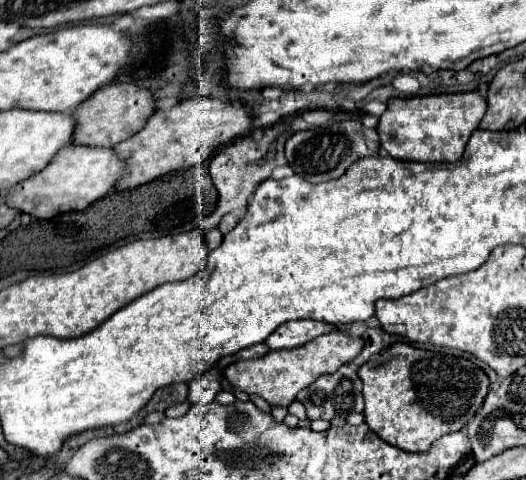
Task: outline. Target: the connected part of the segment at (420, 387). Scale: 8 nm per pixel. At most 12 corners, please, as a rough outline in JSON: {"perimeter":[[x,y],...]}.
{"perimeter":[[393,343],[359,369],[365,423],[425,453],[483,405],[465,357]]}

